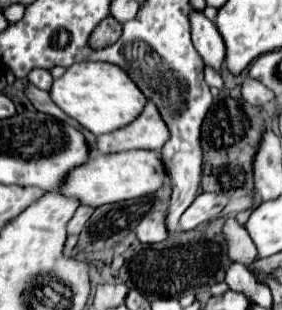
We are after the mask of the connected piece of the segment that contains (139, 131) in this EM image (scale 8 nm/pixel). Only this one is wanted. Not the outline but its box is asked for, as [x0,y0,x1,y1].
[97,102,169,154]

